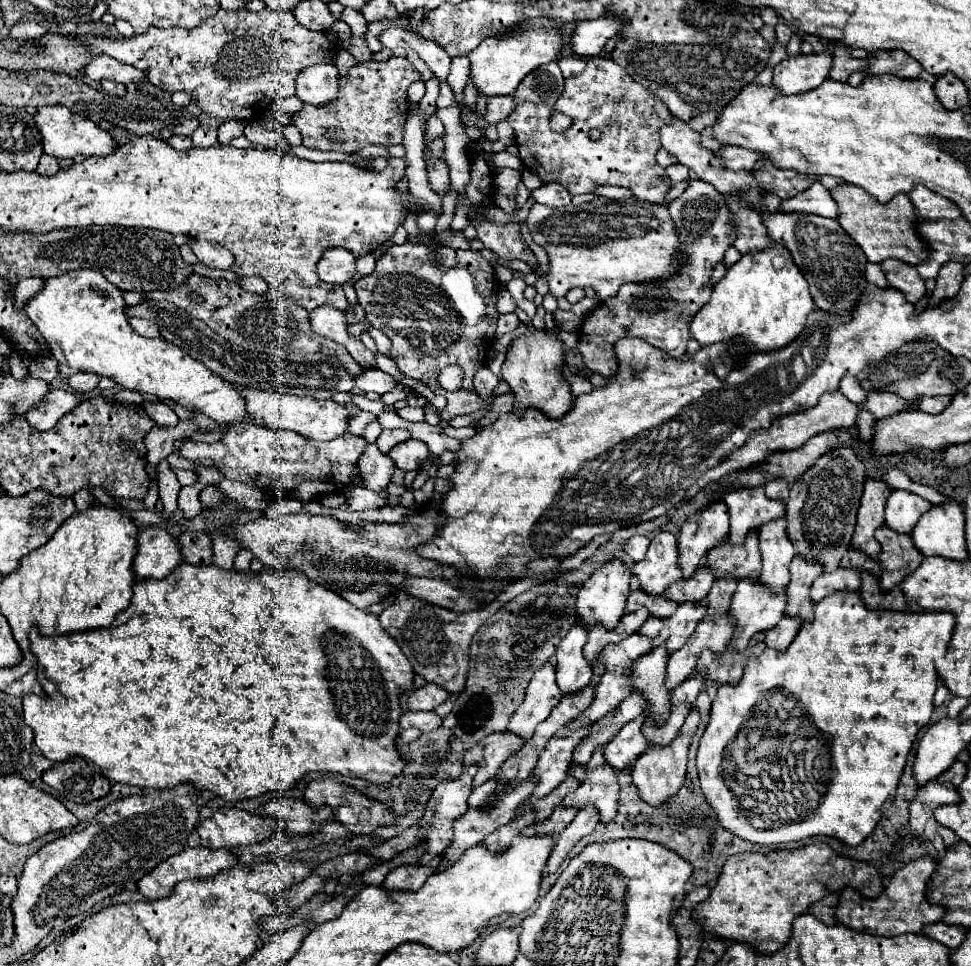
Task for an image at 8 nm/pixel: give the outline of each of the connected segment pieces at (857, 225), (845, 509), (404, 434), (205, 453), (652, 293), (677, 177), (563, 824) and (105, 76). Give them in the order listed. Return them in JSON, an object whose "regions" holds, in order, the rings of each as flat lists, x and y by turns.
{"regions":[[[851,184,835,188,831,194,841,210,839,224,861,246,869,262,881,264,887,258,897,258,909,266,917,266,929,258,929,246,923,238,919,238,915,228,915,222,919,220,919,216,911,200,907,198,907,194,899,194,887,204,875,202,875,198,867,190]],[[843,446,819,458,819,462,807,470,807,474,803,474,803,478,799,478,793,486,779,478,767,482,765,486,769,500,785,502,787,536,795,546,795,552,807,562,819,562,823,566,823,572,833,572,851,544,859,498,865,484,863,470,865,466,857,458,855,450]],[[407,428,383,430,375,444,377,444,377,448,379,448,383,454,387,454,393,446,397,446,397,444,401,444,401,442,405,442,405,440,409,440,409,438,411,438,411,434,409,434,409,430,407,430]],[[239,426,239,430,225,430,225,442,205,444,187,440,181,444,179,456,187,460,213,458,217,464,225,464,225,478,249,482,255,474,269,474,277,480,275,486,289,488,289,492,301,502,311,500,329,486,345,488,349,486,349,476,355,470,359,456,363,454,367,442,363,438,343,434,343,438,331,442,313,442,289,430,273,430,265,426]],[[689,180,689,188,673,202,669,212,675,220,679,240,683,246,681,270,667,282,651,282,651,286,623,284,615,298,605,300,597,306,583,322,579,334,579,352,585,366,605,378,613,378,619,370,615,356,615,342,619,338,643,338,659,350,665,350,671,358,683,358,687,342,691,338,689,324,693,316,711,298,711,272,717,262,723,260,727,248,735,240,735,224,729,214,725,196,719,194,711,184,703,180]],[[673,164,673,166,665,168,665,170,667,170,667,176,671,178,671,182,673,182,673,184,677,184,677,182,681,182,681,180,687,180,687,178,689,178,689,168,687,168,687,166,683,166,683,164]],[[557,806,555,812,553,812,547,820,525,828,521,834,523,834,523,836,553,836,553,838,555,838,555,836,559,836,559,834,573,822,575,814,577,814,577,810]],[[97,54,89,60,89,64,85,66,85,74,91,80,115,80,115,82,143,82,143,74,139,74,139,70,135,70,129,64,123,64,107,54]]]}

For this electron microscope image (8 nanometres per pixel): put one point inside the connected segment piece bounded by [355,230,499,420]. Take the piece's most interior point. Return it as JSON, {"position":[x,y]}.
{"position":[425,296]}

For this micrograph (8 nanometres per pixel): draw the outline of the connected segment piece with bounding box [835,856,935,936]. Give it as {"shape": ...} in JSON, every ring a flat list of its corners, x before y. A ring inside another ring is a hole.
{"shape":[[931,856,911,860,891,876,885,890,875,900,863,898,855,894,855,890,843,890,839,894,839,906,835,910,837,922,855,932,867,932,875,936,901,936,909,932,919,934,923,926,931,922,925,920,925,886,933,870,935,870,935,860]]}

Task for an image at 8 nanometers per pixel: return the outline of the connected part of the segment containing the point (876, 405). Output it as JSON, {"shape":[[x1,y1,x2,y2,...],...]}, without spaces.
{"shape":[[869,392,867,402,863,404,865,410,873,412,875,418,885,418,897,412,903,412,907,408,907,404,897,398,895,394,887,394,887,392]]}

